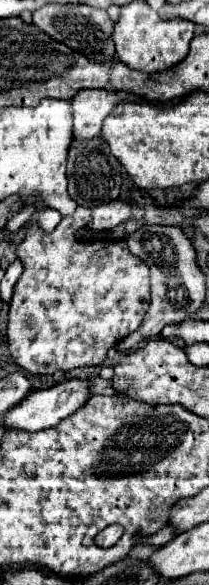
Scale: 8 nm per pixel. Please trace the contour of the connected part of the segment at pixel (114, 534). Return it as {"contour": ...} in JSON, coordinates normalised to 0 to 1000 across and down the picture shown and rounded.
{"contour":[[[526,897],[507,901],[488,911],[459,915],[459,928],[469,932],[498,932],[498,935],[536,935],[574,918],[584,918],[584,901],[574,897]]]}

